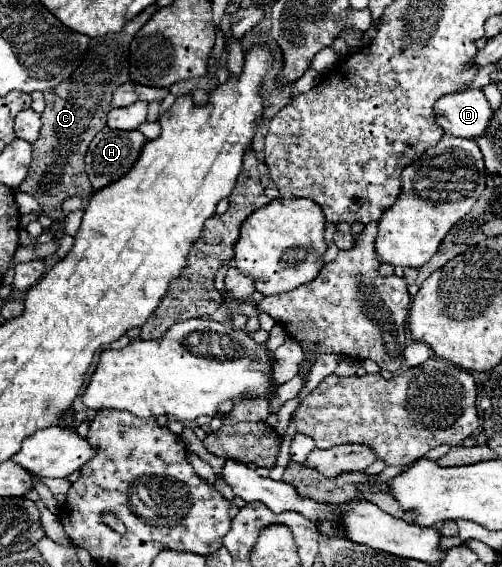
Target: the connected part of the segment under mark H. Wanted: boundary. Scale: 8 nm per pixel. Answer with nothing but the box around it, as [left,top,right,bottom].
[85,126,145,190]

